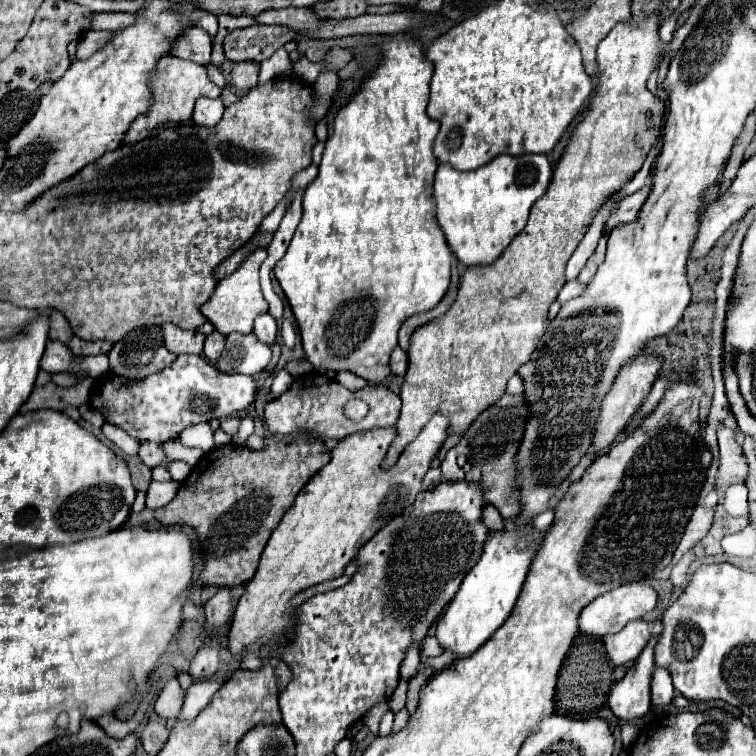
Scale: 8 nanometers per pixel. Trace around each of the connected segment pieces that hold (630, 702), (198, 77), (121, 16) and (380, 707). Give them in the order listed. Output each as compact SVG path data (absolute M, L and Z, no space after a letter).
M651 636L639 658L633 662L629 672L609 694L609 708L622 721L631 722L649 712L649 684L655 670L655 646L657 636Z
M167 54L163 56L157 66L155 66L155 72L151 74L151 96L153 96L153 102L149 106L149 114L141 114L135 118L135 122L131 124L129 132L125 134L125 144L137 144L145 138L151 136L151 132L161 126L161 124L167 124L167 122L187 122L193 114L193 106L195 106L195 100L201 98L201 96L207 96L207 98L219 98L221 96L221 88L217 84L213 84L207 76L207 68L201 66L201 64L195 64L195 62L187 62L187 60L177 60L175 56Z
M105 12L105 14L95 14L91 18L93 30L115 30L117 32L131 24L135 24L135 14L127 14L127 12Z
M383 702L383 704L377 704L375 708L371 708L371 712L367 712L363 716L363 724L377 736L379 734L379 722L381 722L381 714L387 710L389 706Z

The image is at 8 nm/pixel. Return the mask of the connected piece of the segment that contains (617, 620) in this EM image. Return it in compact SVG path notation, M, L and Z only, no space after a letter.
M635 582L635 584L623 584L619 588L613 588L609 592L605 592L603 596L595 598L591 604L587 604L579 616L579 626L583 634L589 636L605 636L605 634L617 634L625 628L627 622L631 620L641 620L647 612L651 612L657 606L657 592L643 584L643 582Z

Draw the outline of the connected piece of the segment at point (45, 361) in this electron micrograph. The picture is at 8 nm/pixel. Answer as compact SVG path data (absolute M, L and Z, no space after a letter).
M49 340L39 368L49 374L67 372L67 370L73 370L73 360L75 360L75 354L63 342Z

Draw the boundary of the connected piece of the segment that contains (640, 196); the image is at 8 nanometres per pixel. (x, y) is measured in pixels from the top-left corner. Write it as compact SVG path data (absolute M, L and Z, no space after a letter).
M639 190L639 192L633 194L633 196L625 196L625 198L619 202L617 212L607 220L605 230L611 230L611 228L615 228L617 224L623 224L623 222L633 222L633 220L637 218L637 214L639 214L639 210L641 210L647 194L649 194L649 190Z

